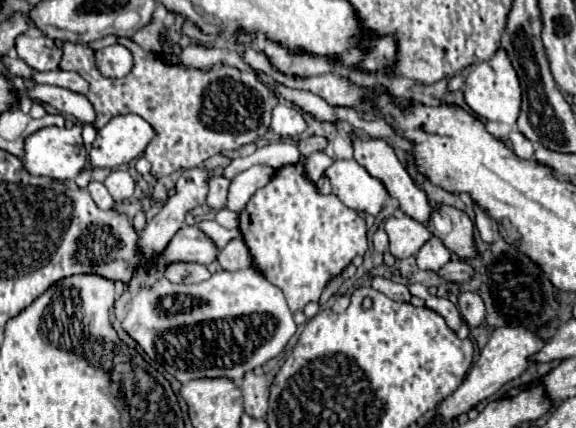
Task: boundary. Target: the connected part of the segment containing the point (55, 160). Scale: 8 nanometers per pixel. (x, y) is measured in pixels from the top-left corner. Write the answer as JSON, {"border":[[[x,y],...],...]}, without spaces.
{"border":[[[74,124],[70,130],[68,128],[56,128],[56,126],[42,128],[42,130],[38,130],[26,138],[24,150],[26,150],[26,156],[24,156],[26,170],[34,176],[48,176],[54,180],[76,178],[88,160],[88,154],[86,154],[84,142],[82,142],[82,126],[80,124]]]}

